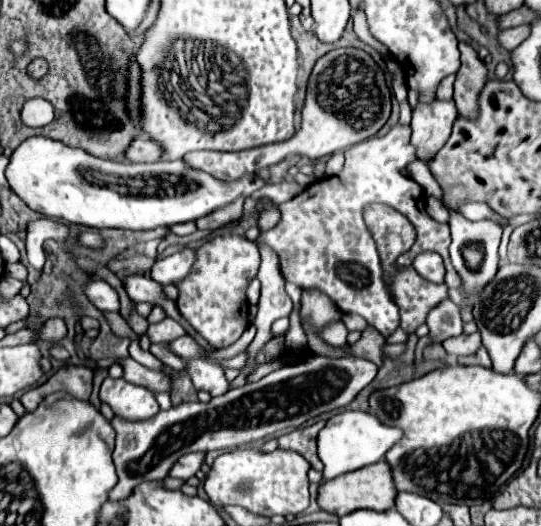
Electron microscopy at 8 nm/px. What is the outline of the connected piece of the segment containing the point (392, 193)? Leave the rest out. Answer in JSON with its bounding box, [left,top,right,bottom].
[257,122,462,336]

